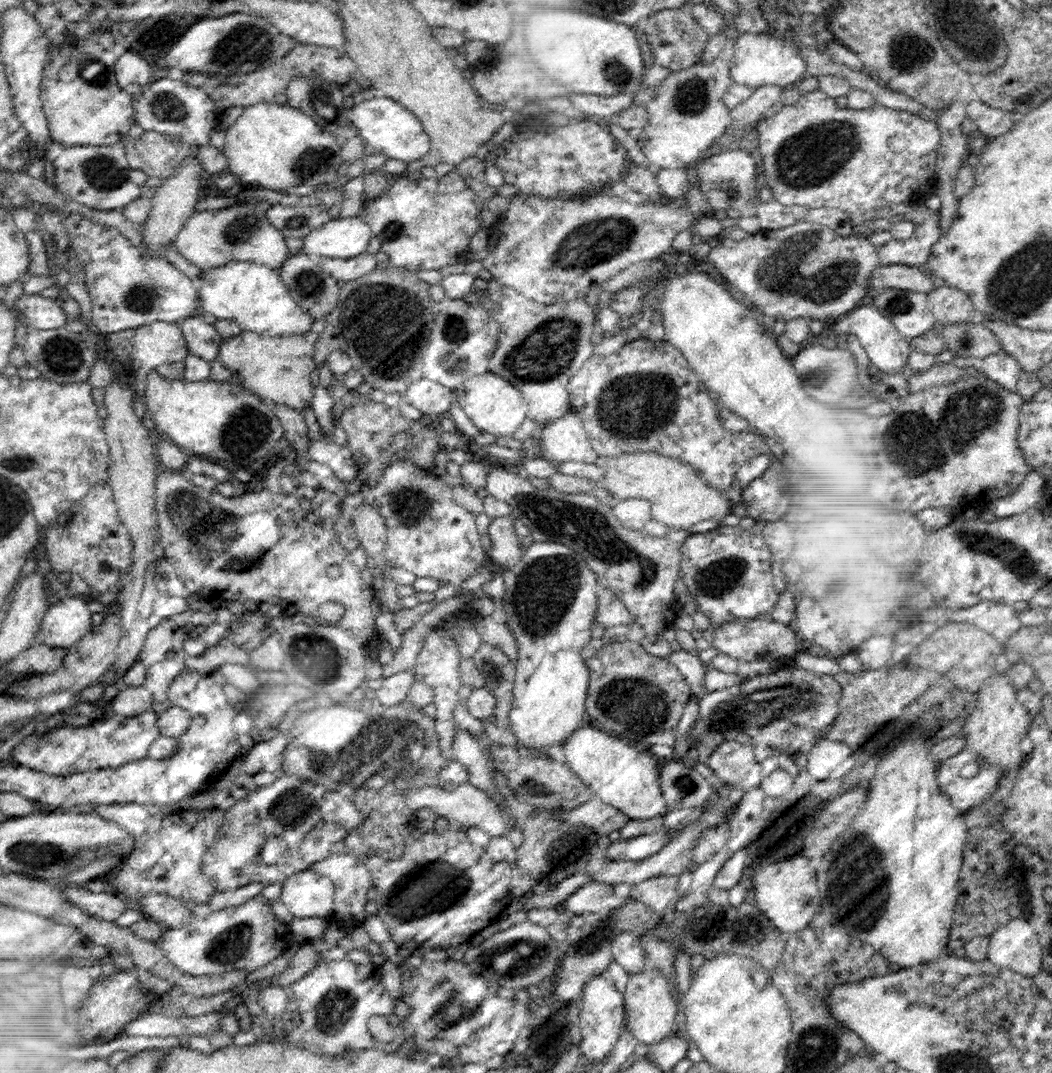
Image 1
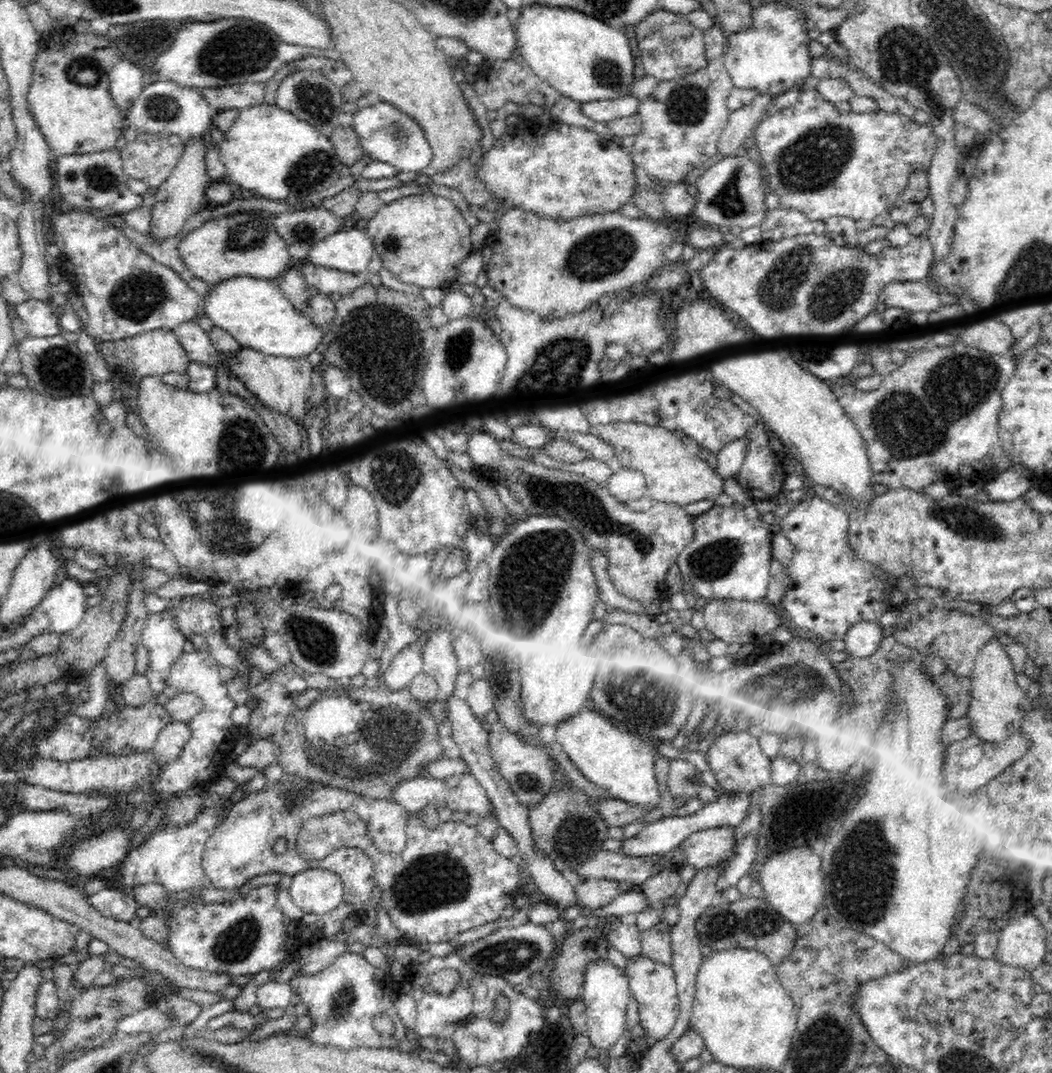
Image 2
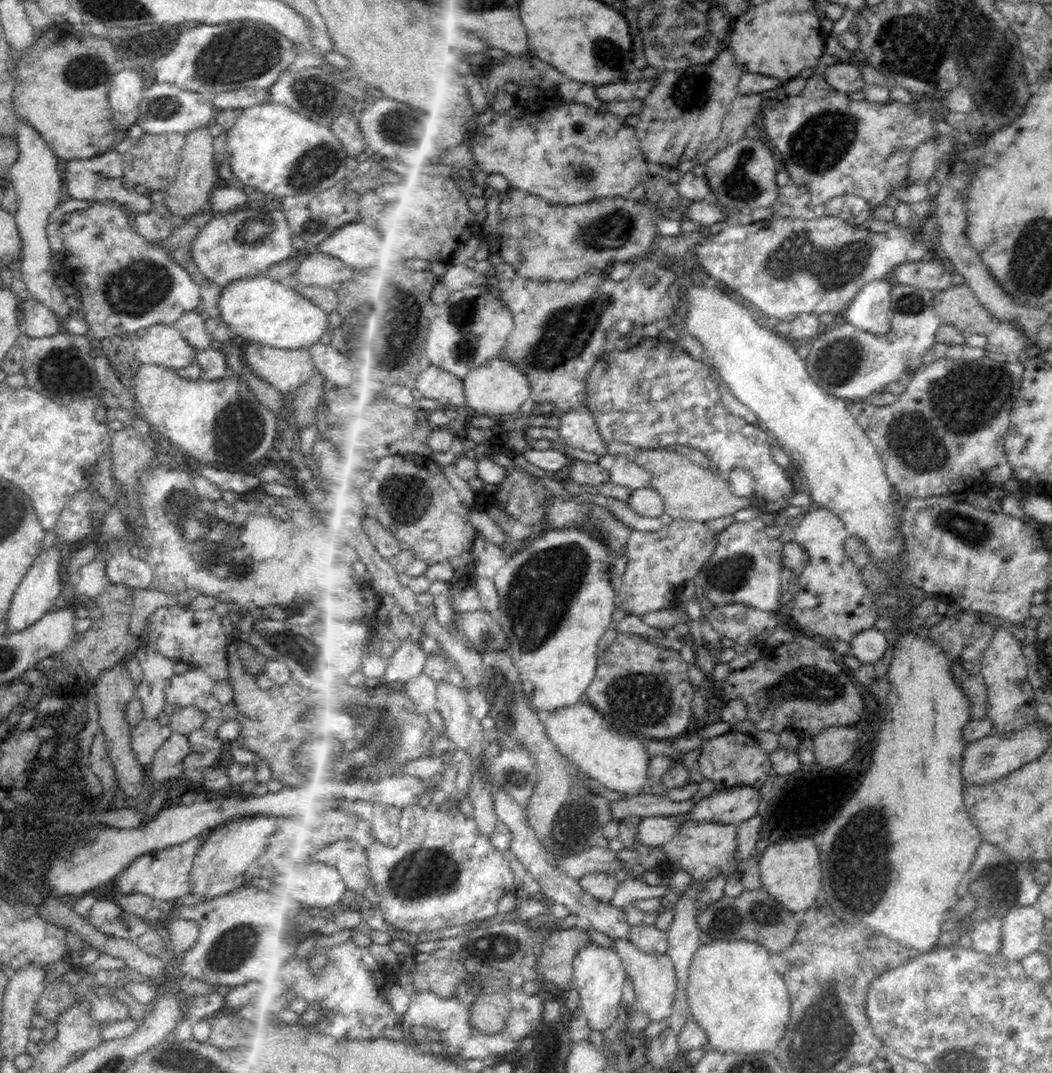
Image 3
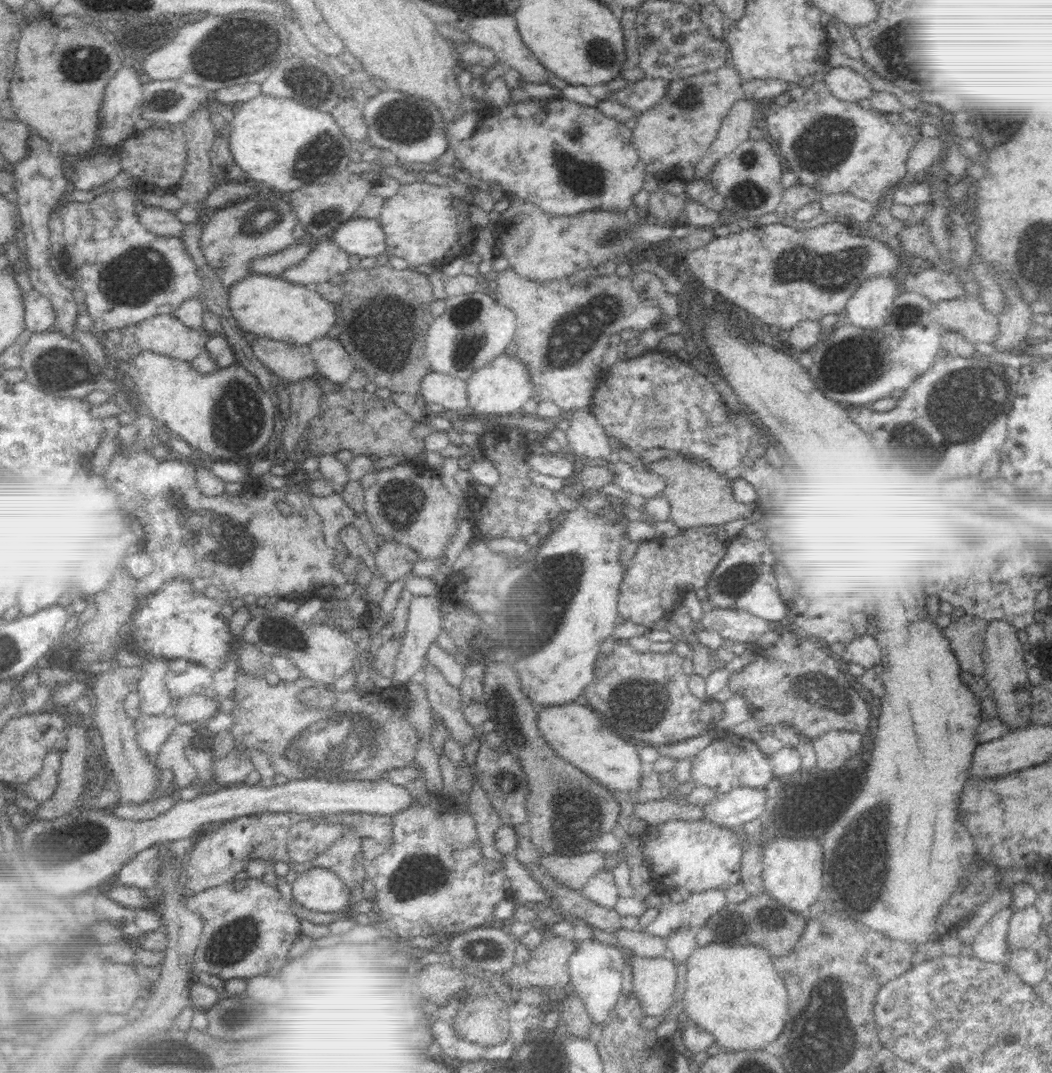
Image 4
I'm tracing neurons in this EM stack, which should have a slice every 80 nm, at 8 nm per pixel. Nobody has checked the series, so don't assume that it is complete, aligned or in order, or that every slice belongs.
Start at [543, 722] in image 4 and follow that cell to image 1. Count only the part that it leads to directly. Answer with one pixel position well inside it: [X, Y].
[617, 773]

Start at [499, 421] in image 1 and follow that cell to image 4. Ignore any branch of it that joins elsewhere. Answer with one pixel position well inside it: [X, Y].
[503, 386]

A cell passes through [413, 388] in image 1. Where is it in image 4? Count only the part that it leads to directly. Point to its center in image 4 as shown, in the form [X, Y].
[452, 394]

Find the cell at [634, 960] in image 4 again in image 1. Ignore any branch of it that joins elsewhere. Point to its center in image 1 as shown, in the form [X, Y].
[650, 1010]

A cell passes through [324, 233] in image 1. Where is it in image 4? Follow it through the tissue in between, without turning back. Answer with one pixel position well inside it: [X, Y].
[363, 238]

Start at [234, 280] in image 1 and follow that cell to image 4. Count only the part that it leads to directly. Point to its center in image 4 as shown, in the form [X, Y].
[266, 306]

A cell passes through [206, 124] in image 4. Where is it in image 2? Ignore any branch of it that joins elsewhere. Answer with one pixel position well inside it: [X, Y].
[180, 197]

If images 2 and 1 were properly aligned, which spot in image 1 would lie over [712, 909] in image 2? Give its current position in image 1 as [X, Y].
[707, 911]

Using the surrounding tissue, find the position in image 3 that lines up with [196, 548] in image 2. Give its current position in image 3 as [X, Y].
[193, 572]

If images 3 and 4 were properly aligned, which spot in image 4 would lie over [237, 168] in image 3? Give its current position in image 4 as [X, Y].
[238, 162]

